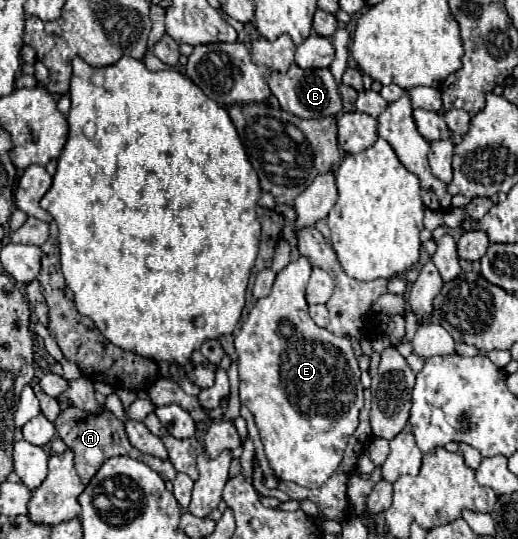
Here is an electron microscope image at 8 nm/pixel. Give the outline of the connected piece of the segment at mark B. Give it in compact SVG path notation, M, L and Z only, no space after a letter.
M291 65L287 73L273 71L269 77L269 87L273 95L279 99L281 109L293 113L301 119L319 119L319 117L335 117L341 111L339 85L333 79L329 69L301 69L299 65Z

